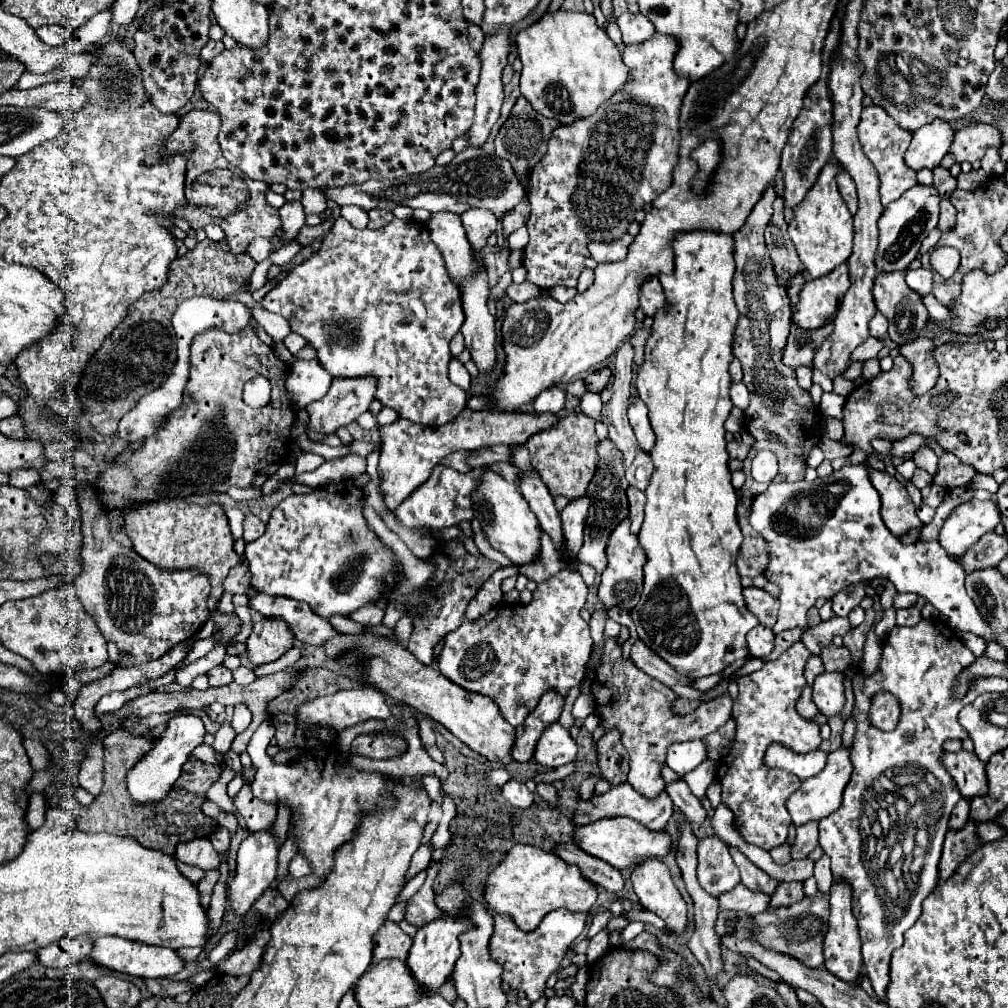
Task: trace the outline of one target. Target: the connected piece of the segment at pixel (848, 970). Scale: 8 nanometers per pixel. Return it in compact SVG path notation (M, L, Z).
M832 885L830 889L830 921L828 933L824 937L824 965L826 969L846 983L854 983L858 973L862 971L862 955L860 955L860 935L856 929L856 919L852 917L850 907L852 893L848 893L848 885Z

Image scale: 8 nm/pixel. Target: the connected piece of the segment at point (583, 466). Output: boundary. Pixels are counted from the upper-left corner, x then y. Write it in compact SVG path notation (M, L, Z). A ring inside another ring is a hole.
M570 413L550 429L538 431L526 441L526 447L530 449L532 467L540 473L540 479L544 481L552 497L562 495L568 501L584 497L592 473L596 471L598 437L594 431L594 423L596 421L584 413Z

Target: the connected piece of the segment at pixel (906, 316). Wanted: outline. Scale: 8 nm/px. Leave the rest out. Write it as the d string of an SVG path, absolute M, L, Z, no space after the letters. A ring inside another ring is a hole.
M878 273L874 279L874 303L878 307L878 311L888 319L888 335L894 343L898 345L906 345L910 341L914 341L916 337L922 335L922 329L926 327L928 321L928 311L924 309L924 305L920 305L920 297L908 289L906 281L904 281L904 273Z

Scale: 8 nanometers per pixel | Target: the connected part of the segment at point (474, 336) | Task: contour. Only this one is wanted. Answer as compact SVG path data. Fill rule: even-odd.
M434 213L426 221L426 227L428 227L430 239L438 245L452 279L462 287L462 301L464 301L466 321L464 321L460 331L464 335L464 345L470 351L472 361L476 363L478 371L480 373L492 373L494 363L496 363L496 331L494 331L494 317L490 315L490 311L486 307L486 299L490 295L486 271L472 259L472 251L468 249L468 239L466 239L460 215Z

